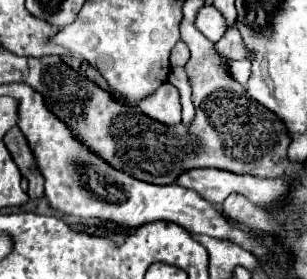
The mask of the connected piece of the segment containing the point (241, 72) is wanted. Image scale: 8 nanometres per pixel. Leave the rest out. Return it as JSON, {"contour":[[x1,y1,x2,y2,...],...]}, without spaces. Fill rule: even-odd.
{"contour":[[227,59,227,69,229,69,229,75,231,75,237,83,245,85,247,79,249,79,251,63,245,61,245,59,243,59,243,61,231,61,231,59]]}

